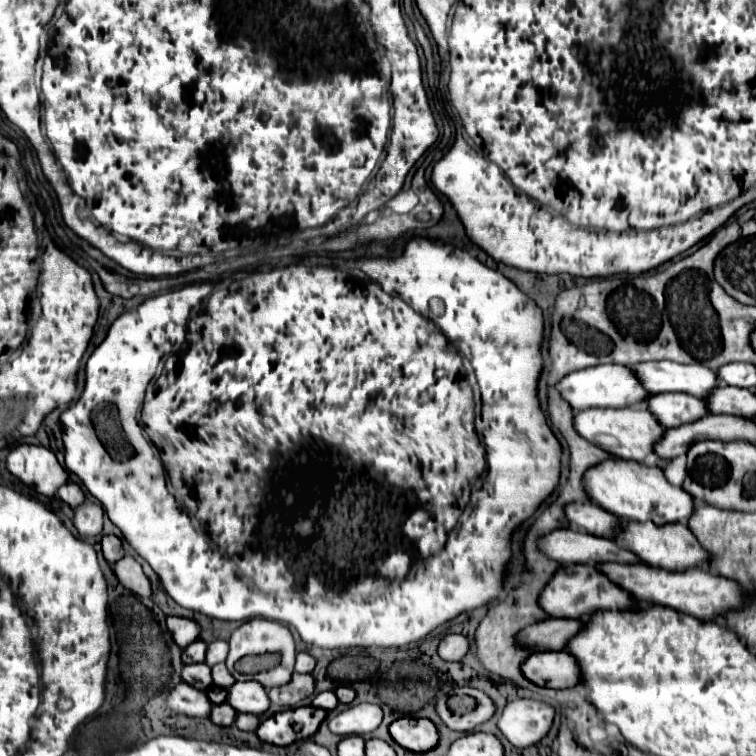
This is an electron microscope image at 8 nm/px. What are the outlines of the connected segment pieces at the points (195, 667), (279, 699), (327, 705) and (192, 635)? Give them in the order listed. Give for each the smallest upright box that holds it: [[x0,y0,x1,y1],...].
[[182,664,212,690],[268,672,314,706],[312,690,338,710],[166,616,200,648]]

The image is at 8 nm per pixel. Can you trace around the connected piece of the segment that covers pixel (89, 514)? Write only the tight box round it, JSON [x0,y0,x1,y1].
[74,502,104,538]

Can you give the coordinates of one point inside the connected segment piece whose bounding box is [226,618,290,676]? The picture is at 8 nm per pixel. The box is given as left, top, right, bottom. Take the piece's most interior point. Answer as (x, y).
(257, 636)

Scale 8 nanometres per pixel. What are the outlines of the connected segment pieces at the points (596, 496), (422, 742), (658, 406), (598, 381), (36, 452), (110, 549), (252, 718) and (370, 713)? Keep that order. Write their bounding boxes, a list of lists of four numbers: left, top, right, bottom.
[[586,460,696,524],[390,718,438,752],[644,392,708,428],[556,364,648,412],[6,444,68,496],[102,536,124,566],[234,714,260,730],[328,704,382,736]]

